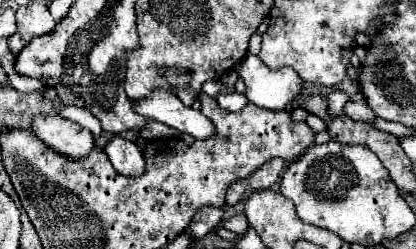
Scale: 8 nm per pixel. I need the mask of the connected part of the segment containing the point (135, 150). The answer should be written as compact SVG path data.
M112 136L106 146L104 152L108 156L108 160L112 162L112 166L122 174L122 176L140 176L144 170L144 156L140 152L140 148L136 146L136 142L130 142L122 136Z

